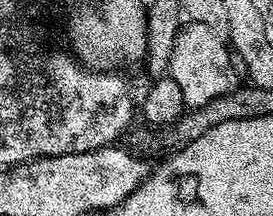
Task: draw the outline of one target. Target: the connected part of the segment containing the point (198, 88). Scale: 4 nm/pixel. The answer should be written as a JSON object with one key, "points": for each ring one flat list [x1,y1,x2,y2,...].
{"points":[[188,21,181,24,178,35,174,39,174,51,170,55,168,73,174,79,174,83,182,87,184,103,189,110,202,107,210,103,210,99,218,99,237,88,235,68,237,69,237,66,234,64,233,54,221,34,206,27,206,23]]}

